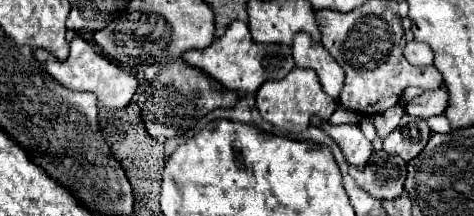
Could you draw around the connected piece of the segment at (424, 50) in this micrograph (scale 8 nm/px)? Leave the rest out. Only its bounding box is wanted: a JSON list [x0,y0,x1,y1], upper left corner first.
[404,42,434,66]

